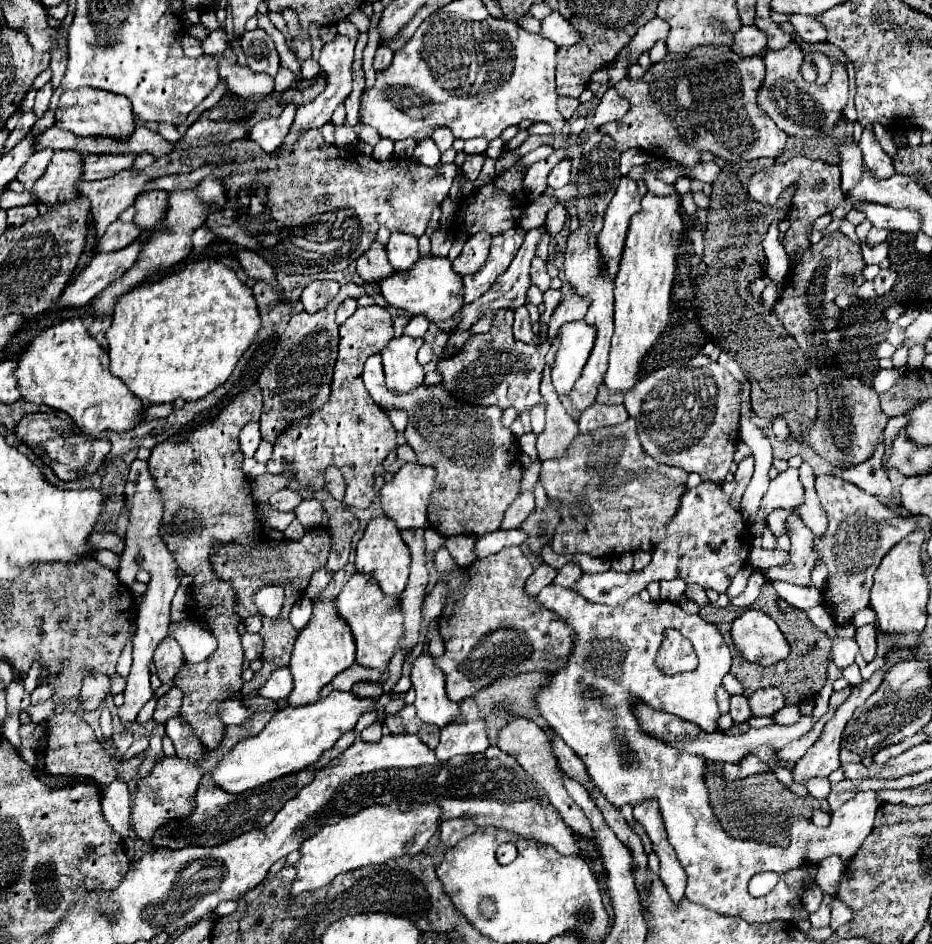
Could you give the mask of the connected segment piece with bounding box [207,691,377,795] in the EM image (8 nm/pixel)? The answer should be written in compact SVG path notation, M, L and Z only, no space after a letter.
M333 691L325 699L317 703L309 703L303 707L285 707L277 711L265 729L257 735L241 739L233 749L229 749L215 769L207 773L207 777L217 783L227 793L245 793L267 781L273 781L281 775L295 773L317 761L323 751L331 749L335 741L349 729L355 727L357 719L365 711L375 711L377 701L353 697L353 693Z

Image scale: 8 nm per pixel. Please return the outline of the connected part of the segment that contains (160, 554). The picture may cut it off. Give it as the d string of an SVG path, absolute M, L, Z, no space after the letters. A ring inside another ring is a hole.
M139 459L133 461L133 465L129 469L129 479L125 485L125 497L131 501L131 515L129 515L129 527L127 527L127 537L125 537L125 551L121 553L120 557L118 578L120 582L130 587L140 569L151 573L149 589L143 595L143 603L137 607L139 629L137 629L137 635L133 641L133 665L131 665L131 673L127 675L127 689L123 693L125 703L119 707L121 721L131 723L131 721L135 721L139 709L153 697L153 691L149 687L149 675L151 675L149 665L151 665L151 657L153 657L157 643L167 635L167 629L171 623L169 607L171 607L171 599L179 587L179 579L175 575L177 565L175 565L171 553L167 551L165 543L159 537L163 505L161 505L161 499L155 491L153 479L147 471L147 461L139 461Z

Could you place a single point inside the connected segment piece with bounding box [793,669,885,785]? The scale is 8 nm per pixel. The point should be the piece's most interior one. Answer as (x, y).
(822, 758)

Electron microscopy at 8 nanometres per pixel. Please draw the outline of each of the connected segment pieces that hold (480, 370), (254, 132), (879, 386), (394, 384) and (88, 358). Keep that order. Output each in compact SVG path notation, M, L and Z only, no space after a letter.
M497 309L493 313L493 323L487 333L469 335L459 353L455 353L453 357L445 357L437 363L437 371L441 373L441 385L449 389L449 393L471 405L497 405L499 409L513 407L517 409L517 413L523 413L541 403L539 383L549 345L531 345L517 341L511 327L513 311Z
M289 103L289 105L285 105L285 109L279 117L267 117L267 119L255 123L253 129L249 131L249 137L253 141L257 141L263 151L273 153L287 137L289 127L291 127L293 117L295 117L295 109L297 107L293 103Z
M891 367L891 369L879 369L877 375L875 375L875 379L873 379L873 389L875 389L877 393L889 391L889 387L895 385L895 381L897 381L905 371L912 371L912 369L911 367L903 367L903 371L899 371L899 369L895 369L895 367Z
M401 335L397 339L391 339L387 347L381 351L385 383L389 391L403 395L403 393L411 393L423 383L425 373L417 361L417 351L421 345L423 339Z
M79 317L65 319L61 323L55 323L47 329L43 329L29 343L29 347L19 355L17 369L13 375L17 377L17 389L19 389L23 401L37 403L37 405L49 405L53 409L65 411L77 423L77 427L89 437L97 437L105 429L127 431L141 419L143 403L137 401L133 397L133 393L129 393L125 389L125 385L109 373L109 357L107 357L105 349L87 333L87 329Z

